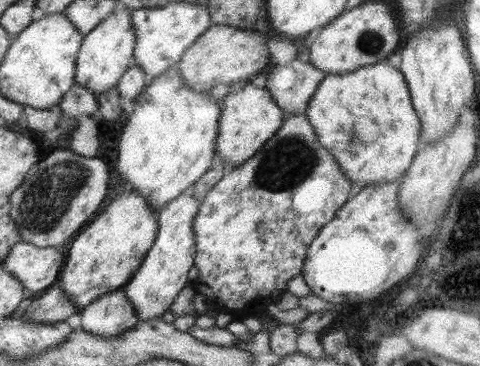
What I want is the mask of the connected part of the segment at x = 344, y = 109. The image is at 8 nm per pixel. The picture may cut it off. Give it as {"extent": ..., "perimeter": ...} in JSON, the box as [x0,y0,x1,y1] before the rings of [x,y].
{"extent":[304,61,421,187],"perimeter":[[[386,61],[359,67],[345,75],[323,78],[304,113],[317,134],[319,143],[335,158],[340,170],[352,181],[363,187],[398,181],[415,159],[419,150],[421,126],[410,98],[410,91],[403,74]]]}

